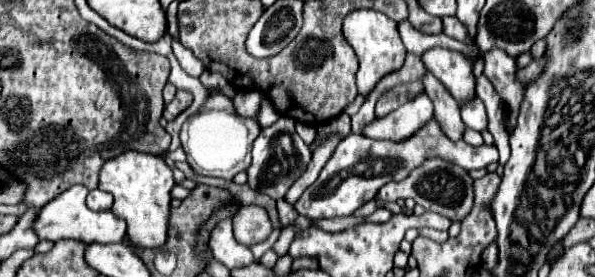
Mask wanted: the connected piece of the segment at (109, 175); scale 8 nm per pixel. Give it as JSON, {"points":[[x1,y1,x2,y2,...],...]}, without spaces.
{"points":[[130,150,102,166,98,188,114,196,112,212,116,218,126,222,126,238,130,240,130,244,134,244,136,248,160,248,168,238,172,200,170,190,174,188,174,184,174,174,162,158]]}

